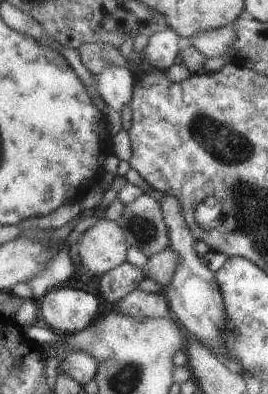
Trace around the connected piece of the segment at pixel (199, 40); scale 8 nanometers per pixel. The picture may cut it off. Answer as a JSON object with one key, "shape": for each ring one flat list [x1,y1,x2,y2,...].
{"shape":[[227,24,222,28,209,29,209,31,199,31,191,37,187,37,189,45,194,47,204,58,223,57,234,45,235,29,233,25]]}

